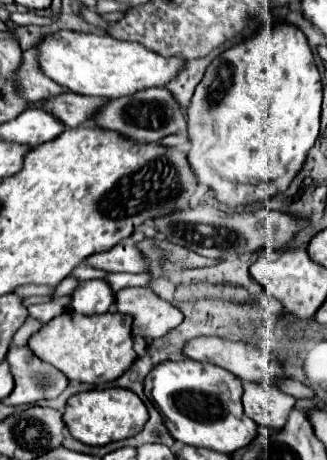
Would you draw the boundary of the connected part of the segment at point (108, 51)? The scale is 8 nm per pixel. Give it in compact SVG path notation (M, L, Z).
M62 30L56 36L46 36L38 44L40 68L54 82L70 88L76 94L120 98L146 88L162 88L172 82L182 70L186 60L174 56L160 56L138 42L116 40L110 34L84 34Z

